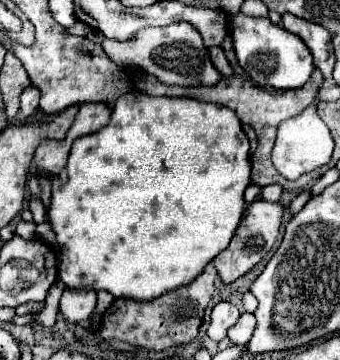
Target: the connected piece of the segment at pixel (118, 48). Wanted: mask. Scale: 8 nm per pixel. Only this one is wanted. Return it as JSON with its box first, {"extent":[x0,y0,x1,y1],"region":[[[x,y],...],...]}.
{"extent":[101,23,219,87],"region":[[[173,23],[167,27],[145,27],[135,33],[131,41],[111,41],[103,39],[101,43],[107,57],[119,67],[137,65],[139,69],[147,71],[155,79],[165,85],[181,85],[181,87],[197,87],[197,85],[215,85],[219,81],[219,71],[215,71],[213,63],[207,57],[207,49],[203,39],[195,31],[193,25],[187,23]]]}

